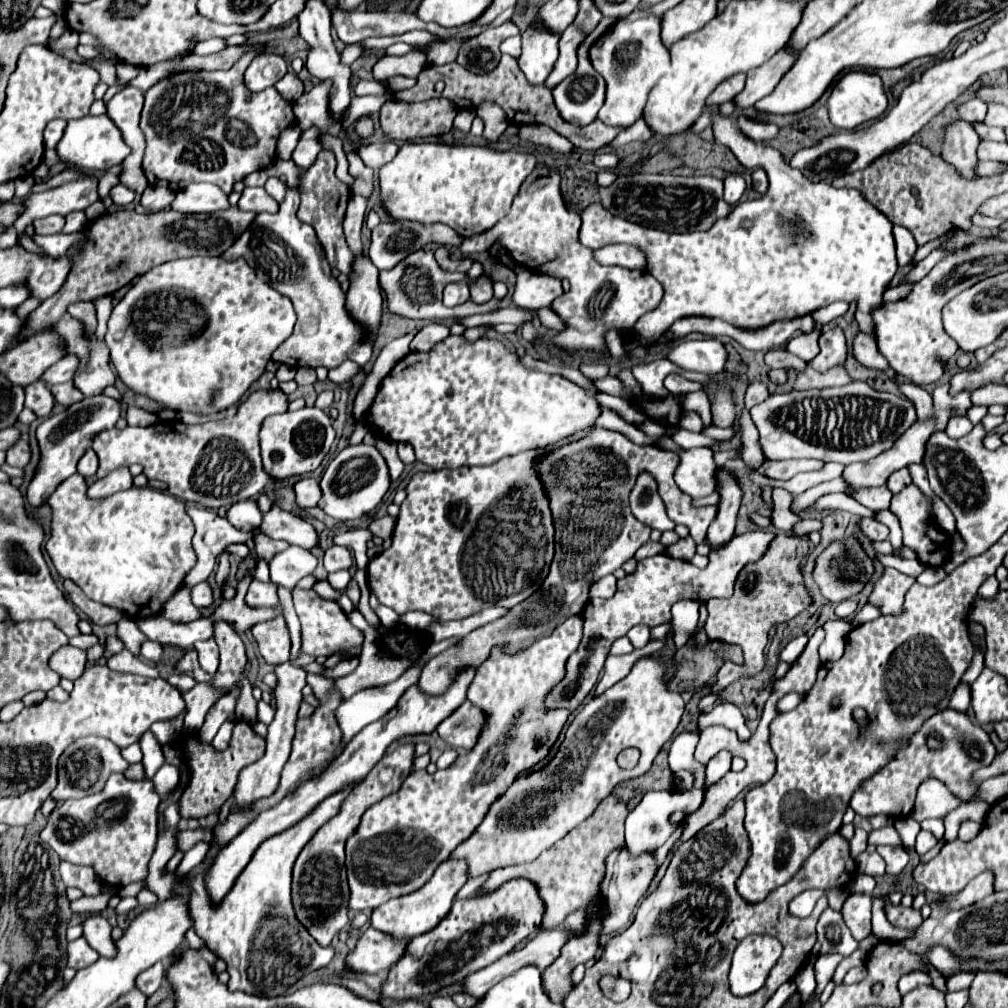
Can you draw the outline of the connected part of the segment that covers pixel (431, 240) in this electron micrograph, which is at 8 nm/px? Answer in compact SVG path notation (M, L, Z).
M396 220L396 222L382 222L372 230L372 242L370 242L370 250L368 250L368 258L372 260L372 264L378 270L390 270L394 268L402 258L406 258L408 254L420 250L426 244L442 244L442 246L458 246L462 242L462 238L448 226L444 224L436 224L436 226L420 226L416 222L404 222L404 220Z

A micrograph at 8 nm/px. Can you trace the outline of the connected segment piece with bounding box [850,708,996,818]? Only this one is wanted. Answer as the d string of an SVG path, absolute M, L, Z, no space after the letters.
M942 710L924 722L924 726L910 738L910 742L900 748L896 758L884 766L878 774L872 776L870 782L864 782L860 790L852 796L852 810L862 816L870 818L876 814L884 816L908 816L914 808L914 798L918 786L928 780L940 780L960 802L972 800L978 786L972 782L972 774L988 764L992 764L996 748L984 728L974 726L968 714L960 714L956 710Z

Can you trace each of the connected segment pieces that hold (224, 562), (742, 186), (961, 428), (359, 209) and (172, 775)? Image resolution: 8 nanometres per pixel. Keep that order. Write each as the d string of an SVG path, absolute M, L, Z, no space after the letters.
M224 551L220 556L220 564L218 564L218 572L216 572L216 580L218 580L218 584L222 584L226 578L228 578L228 574L230 574L230 562L229 562L229 553Z
M730 174L724 180L724 202L730 206L736 206L736 202L740 200L742 192L746 190L746 182L740 174Z
M952 418L950 422L948 422L948 428L946 428L946 434L950 436L950 438L962 438L962 436L966 436L970 430L972 430L972 422L968 420L968 418Z
M352 196L348 200L348 208L344 214L344 234L349 248L354 250L354 254L363 252L363 244L361 241L361 230L366 219L367 200L360 196Z
M164 764L158 772L156 772L156 778L152 780L154 786L156 786L156 792L162 796L166 794L168 790L172 790L178 780L180 780L180 768L186 768L186 764L182 766L172 766L172 764Z

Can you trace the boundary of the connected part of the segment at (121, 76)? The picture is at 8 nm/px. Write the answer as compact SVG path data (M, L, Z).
M118 62L118 64L116 64L116 80L118 80L118 84L120 84L122 88L128 86L130 80L134 80L134 78L138 76L138 70L140 70L140 68L136 68L136 66L132 66L132 64Z

